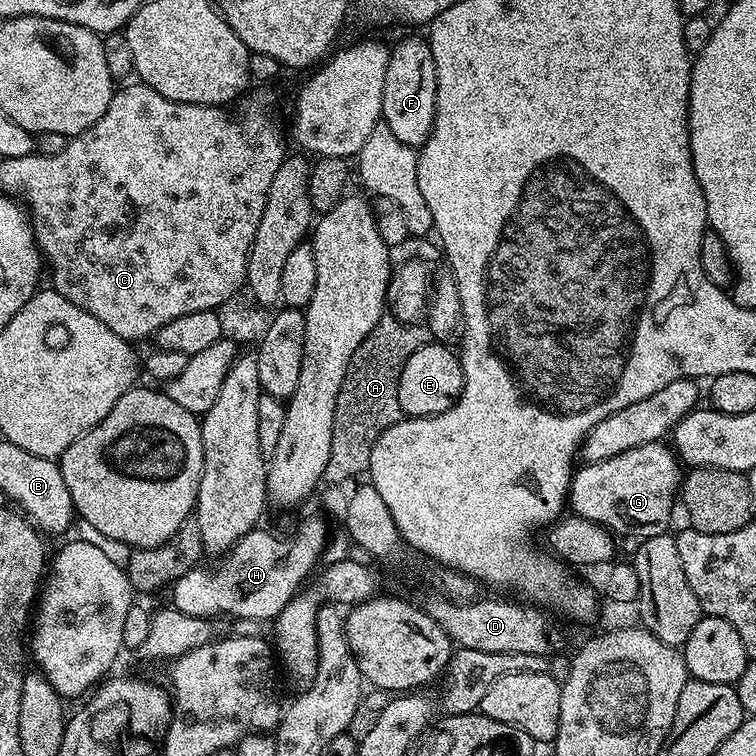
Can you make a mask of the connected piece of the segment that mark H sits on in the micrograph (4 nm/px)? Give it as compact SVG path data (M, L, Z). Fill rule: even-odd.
M323 515L320 516L306 517L297 526L296 533L286 537L285 540L279 540L274 533L267 532L264 526L257 526L251 532L247 532L233 548L223 553L217 559L220 561L213 568L189 567L187 574L179 576L170 585L171 607L181 611L182 614L192 616L209 618L228 616L228 618L258 618L269 622L274 621L283 607L296 596L300 589L304 588L306 581L317 571L318 565L321 563L324 548L329 542L330 529L328 530L327 524L329 521Z

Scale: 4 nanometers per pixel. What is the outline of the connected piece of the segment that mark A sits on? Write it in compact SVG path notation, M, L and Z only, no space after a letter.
M385 314L370 330L370 334L354 350L354 358L348 367L342 390L336 399L334 410L334 438L330 446L330 462L326 462L324 480L329 485L343 485L344 480L364 476L370 462L370 450L374 442L390 426L402 418L398 406L398 378L406 358L423 344L429 343L428 329L423 323L404 323L392 314Z

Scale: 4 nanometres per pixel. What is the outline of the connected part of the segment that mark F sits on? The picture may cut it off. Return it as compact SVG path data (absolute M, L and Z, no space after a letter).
M408 36L396 45L391 45L386 66L386 82L382 86L382 123L390 126L390 130L414 149L423 148L428 136L432 133L436 117L436 67L434 54L430 50L427 39Z

